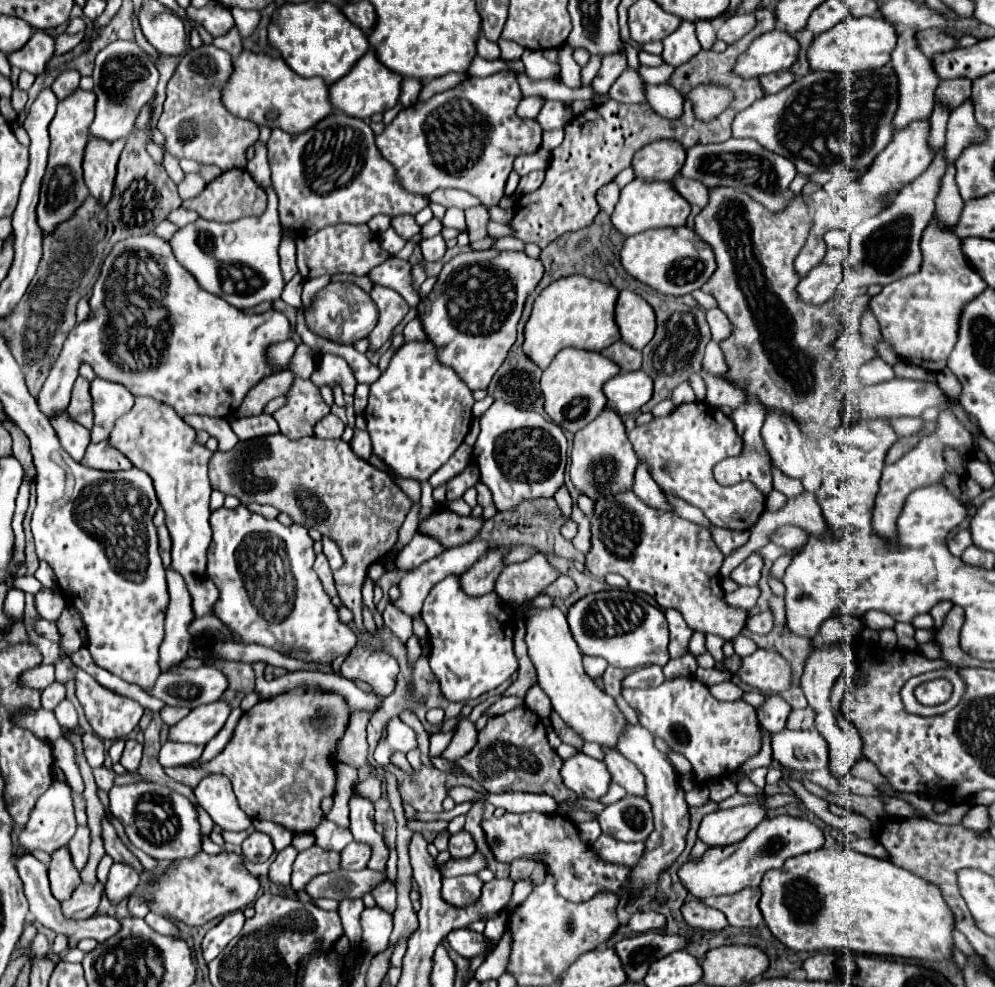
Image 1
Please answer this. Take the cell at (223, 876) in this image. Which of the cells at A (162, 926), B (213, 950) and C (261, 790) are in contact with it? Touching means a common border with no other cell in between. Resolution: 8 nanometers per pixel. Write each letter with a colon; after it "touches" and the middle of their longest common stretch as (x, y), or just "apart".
A: touches (164, 916)
B: touches (231, 912)
C: apart

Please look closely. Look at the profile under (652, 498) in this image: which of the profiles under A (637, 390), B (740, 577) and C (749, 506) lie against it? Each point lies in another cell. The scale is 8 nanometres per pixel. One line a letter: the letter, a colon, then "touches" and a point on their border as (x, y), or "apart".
A: apart
B: apart
C: touches (652, 475)

